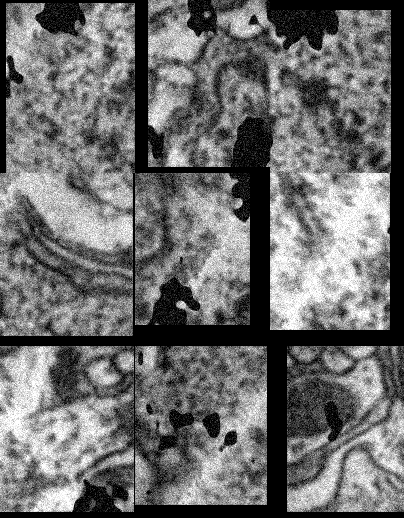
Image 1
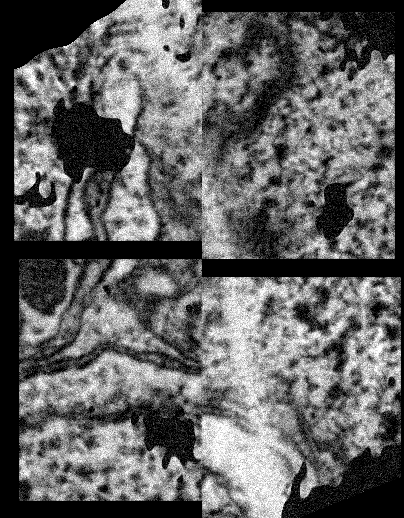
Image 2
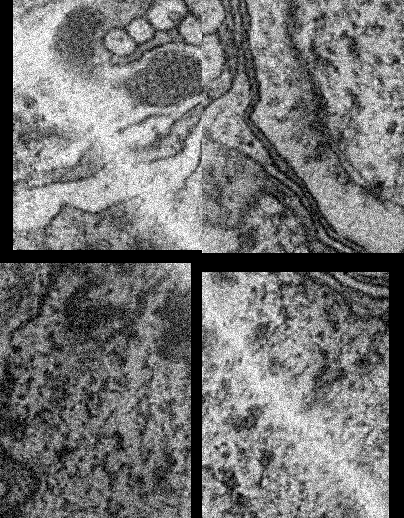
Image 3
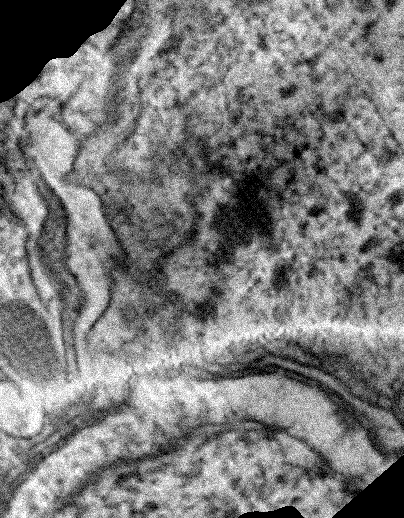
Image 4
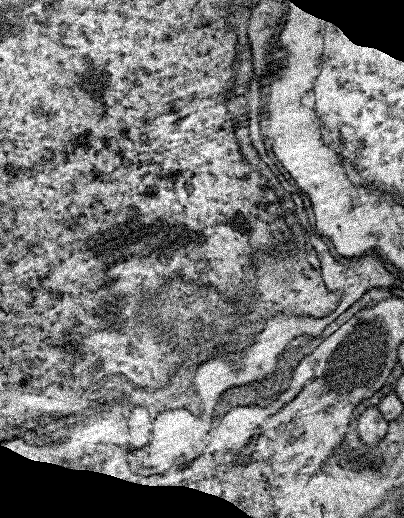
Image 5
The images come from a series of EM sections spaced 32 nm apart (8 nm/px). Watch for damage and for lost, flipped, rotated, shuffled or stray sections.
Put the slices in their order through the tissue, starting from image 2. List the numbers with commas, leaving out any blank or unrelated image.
2, 3, 4, 1, 5

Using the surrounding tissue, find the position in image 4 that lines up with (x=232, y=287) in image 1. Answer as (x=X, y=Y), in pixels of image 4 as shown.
(x=260, y=280)

